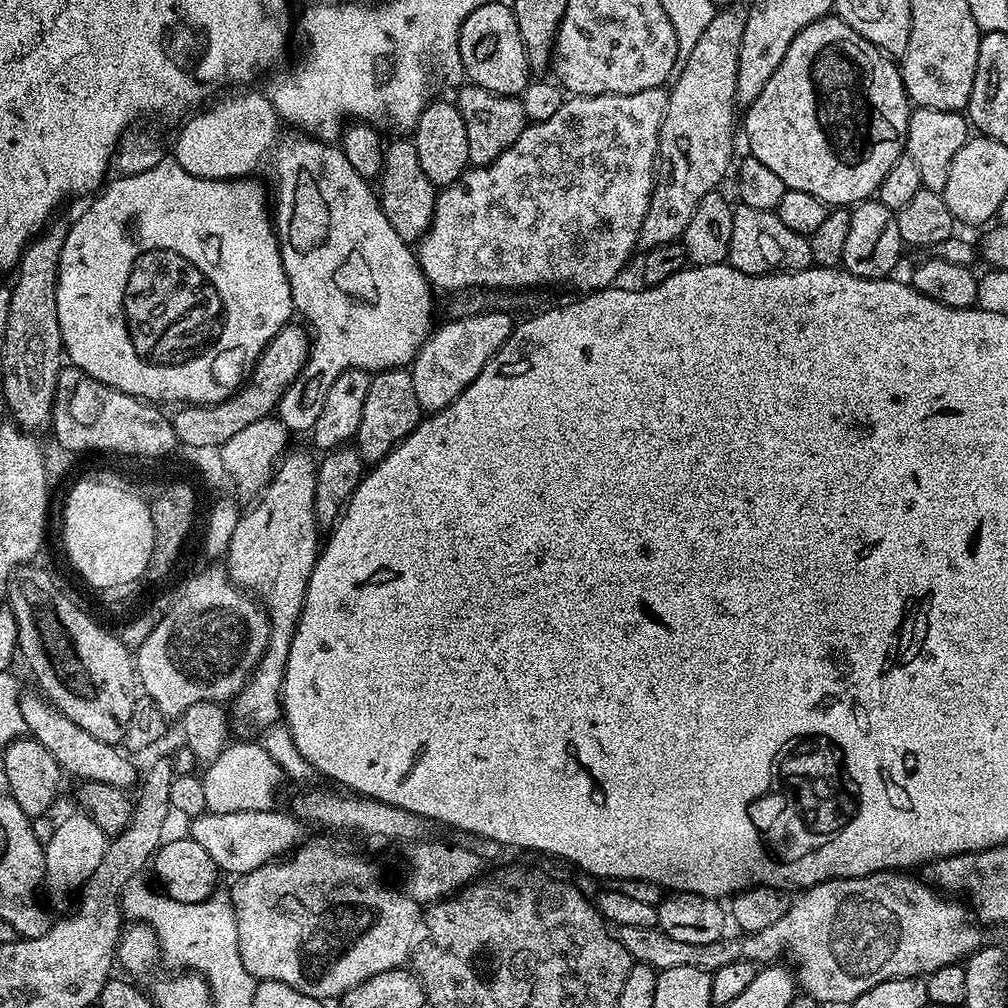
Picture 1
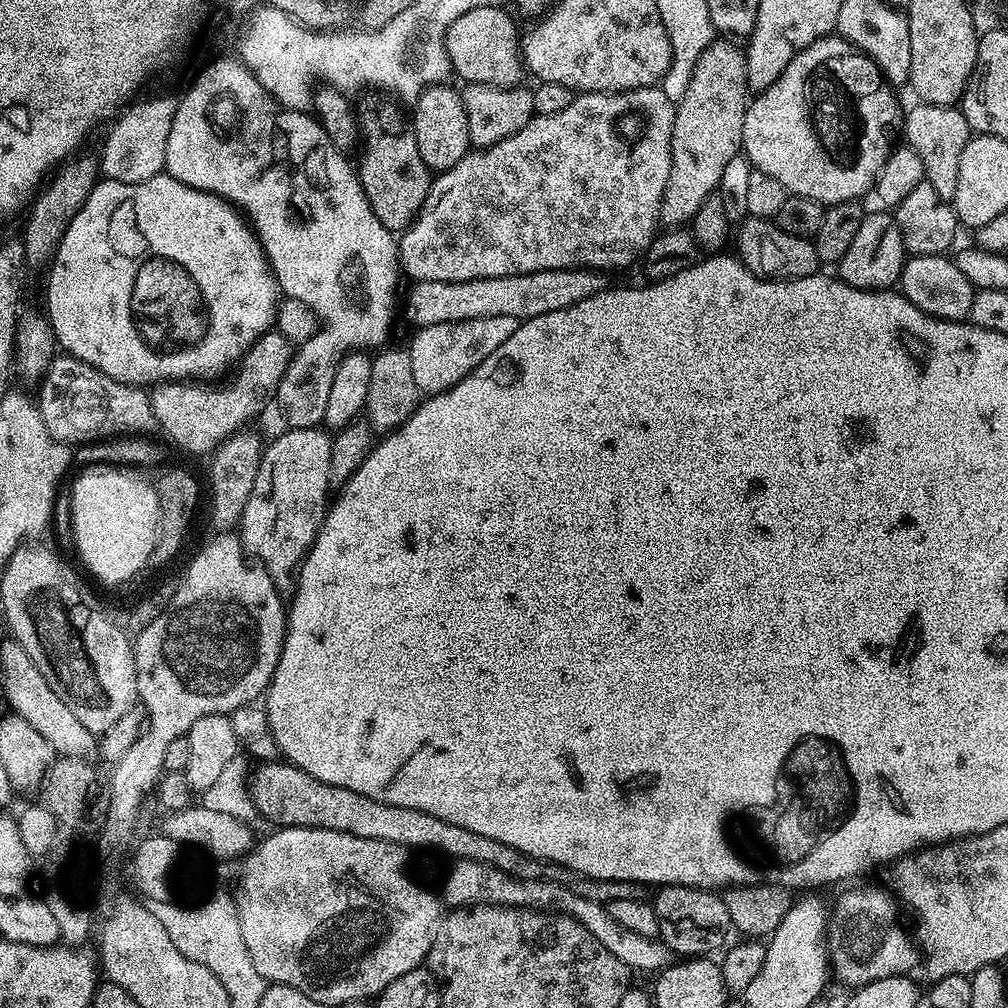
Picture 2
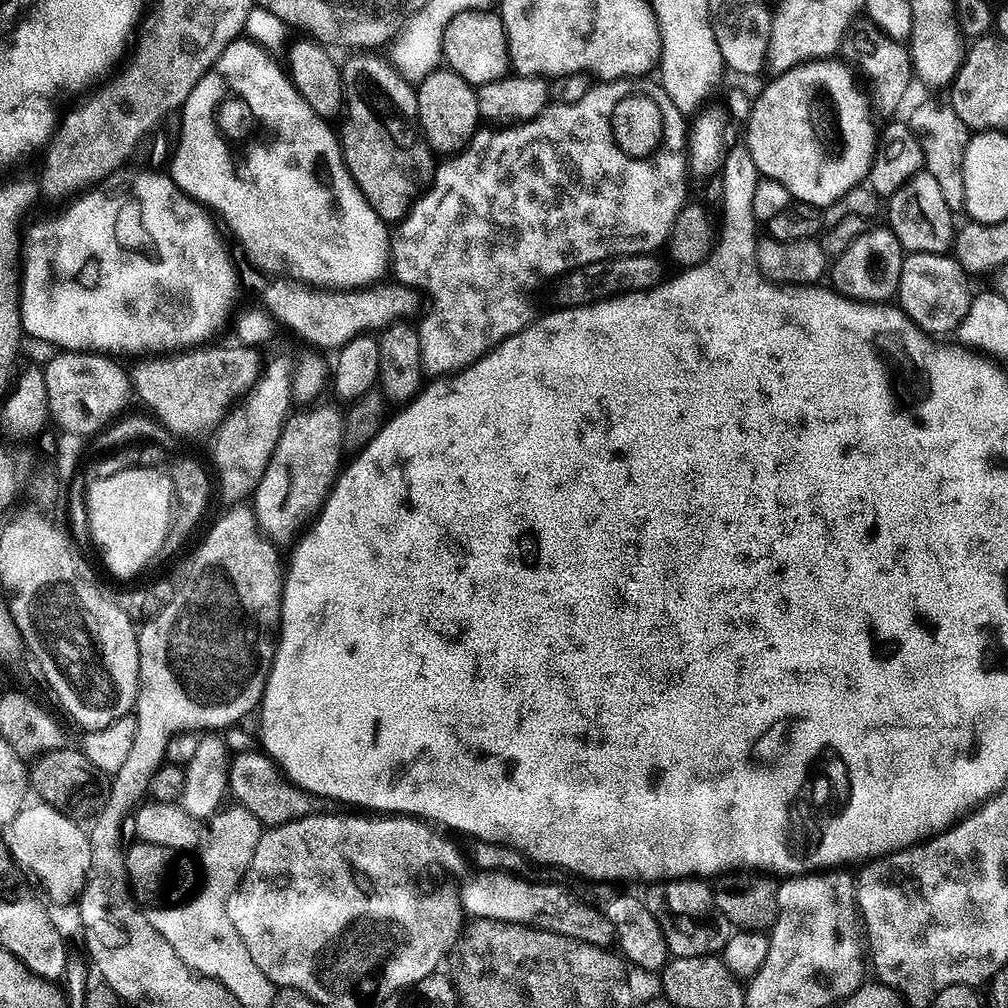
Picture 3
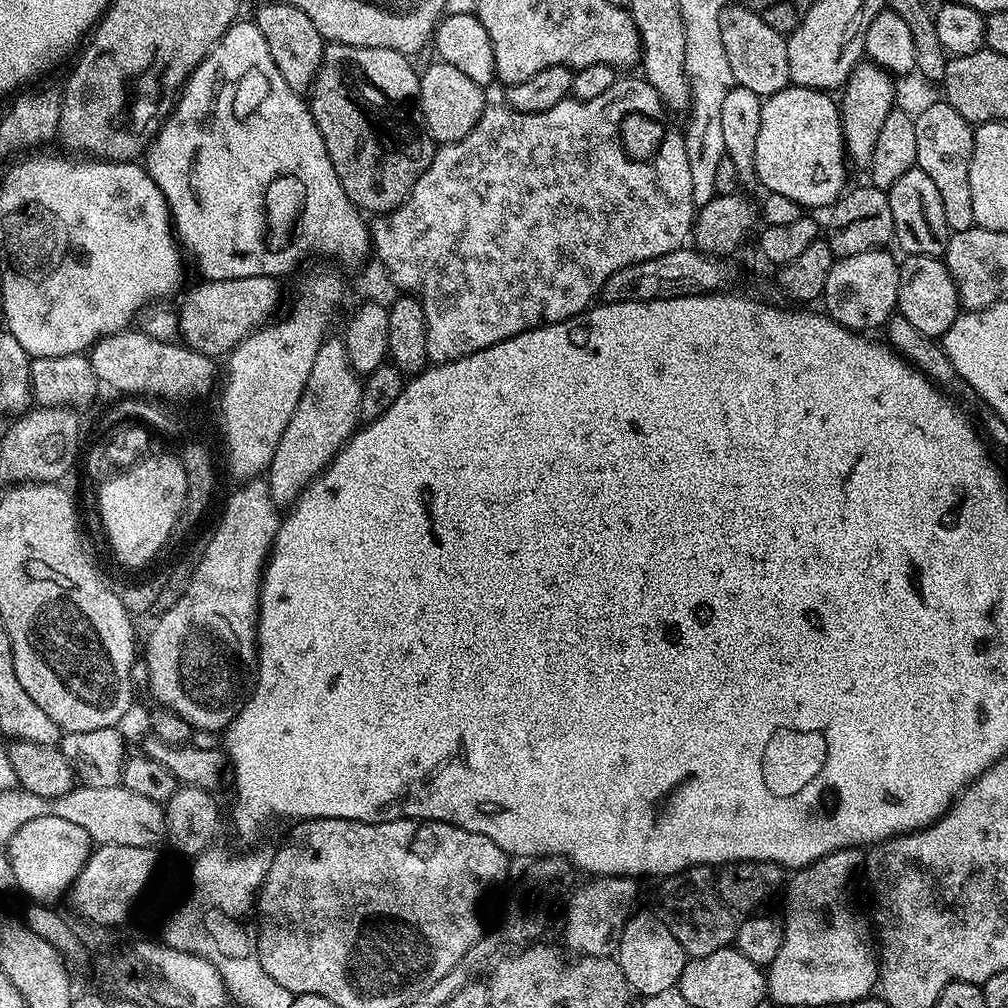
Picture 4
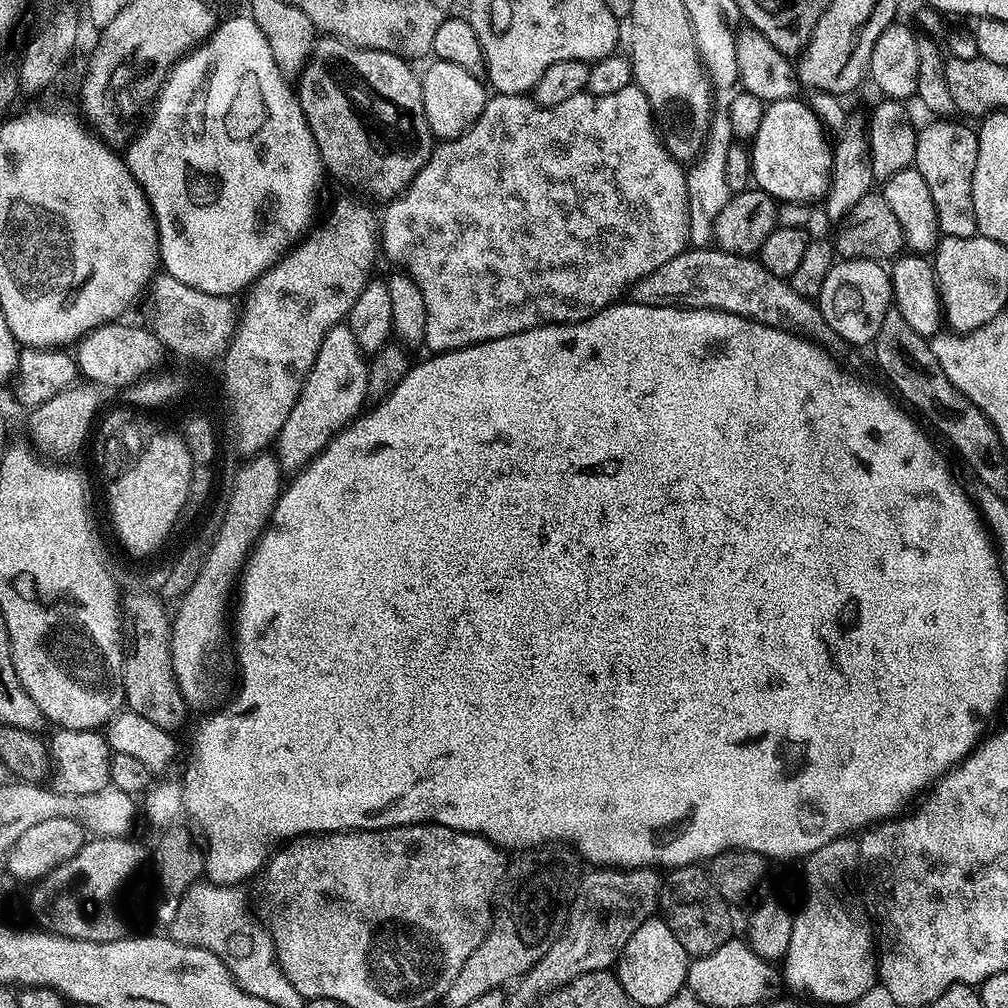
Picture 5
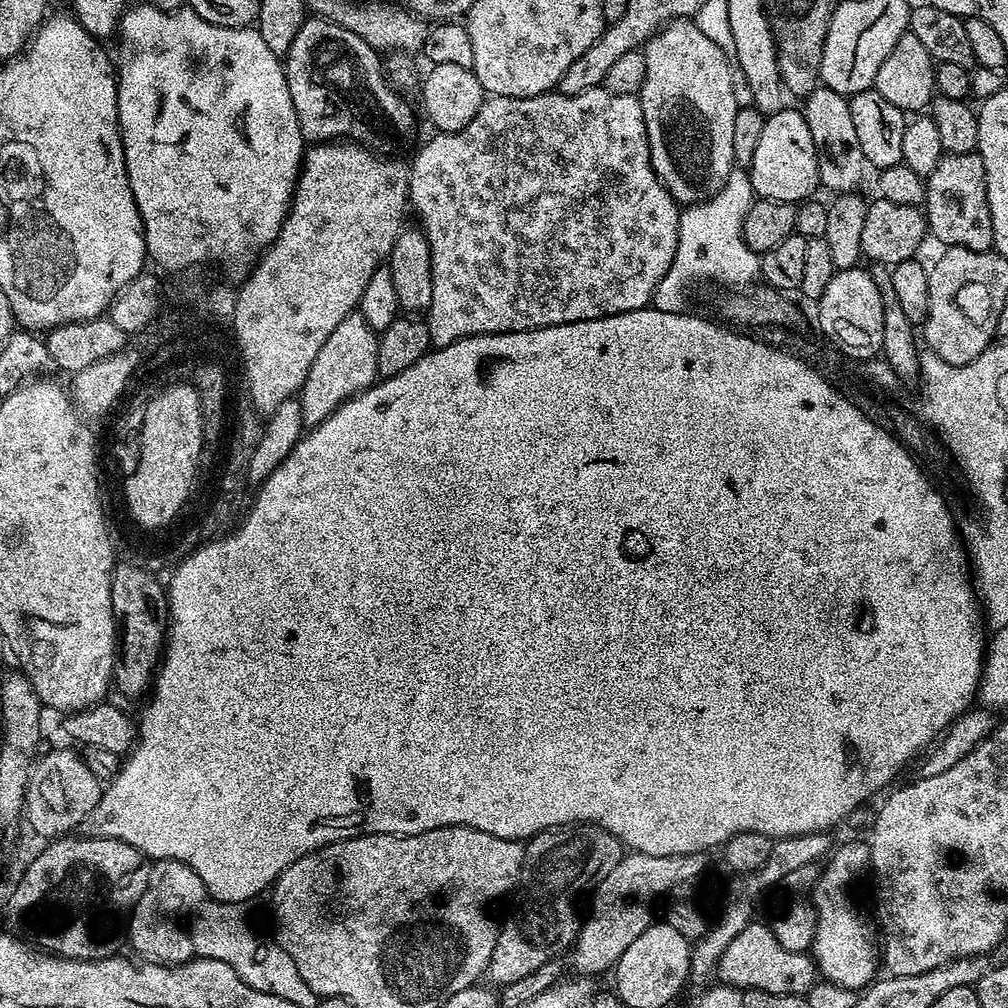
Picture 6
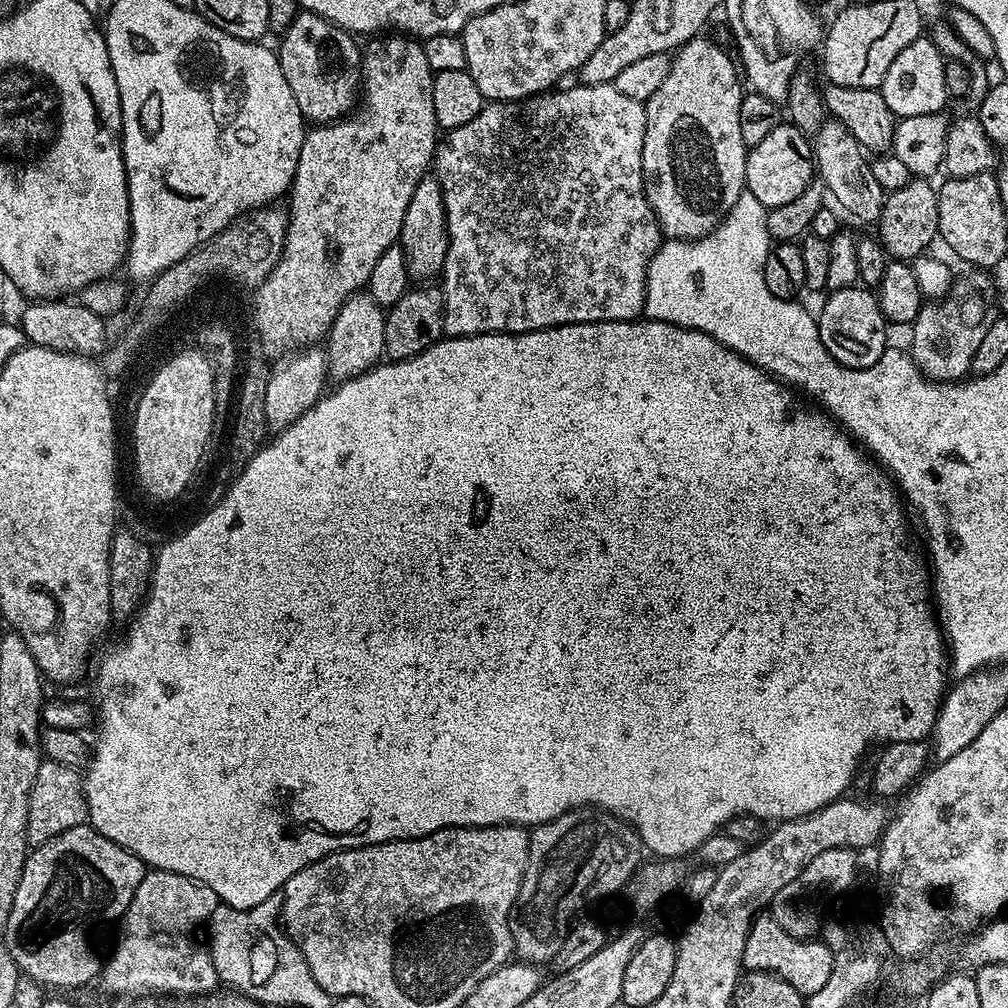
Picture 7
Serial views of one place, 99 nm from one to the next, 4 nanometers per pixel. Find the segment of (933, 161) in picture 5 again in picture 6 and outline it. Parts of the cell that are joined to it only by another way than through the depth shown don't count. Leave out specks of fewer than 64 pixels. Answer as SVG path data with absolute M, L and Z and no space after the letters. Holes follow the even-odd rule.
M969 150L962 154L944 154L926 177L922 211L928 222L931 239L941 240L949 248L965 248L986 252L992 248L994 226L990 226L990 202L986 202L986 166L982 166L980 153Z

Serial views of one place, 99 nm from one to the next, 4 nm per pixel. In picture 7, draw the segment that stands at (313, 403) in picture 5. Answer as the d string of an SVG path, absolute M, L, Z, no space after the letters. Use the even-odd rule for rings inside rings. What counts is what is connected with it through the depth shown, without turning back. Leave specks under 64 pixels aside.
M364 290L350 297L342 306L342 310L338 310L338 318L334 318L326 337L329 381L353 380L381 363L384 356L385 315L385 309L381 308L378 302L374 302L374 298L370 298Z

